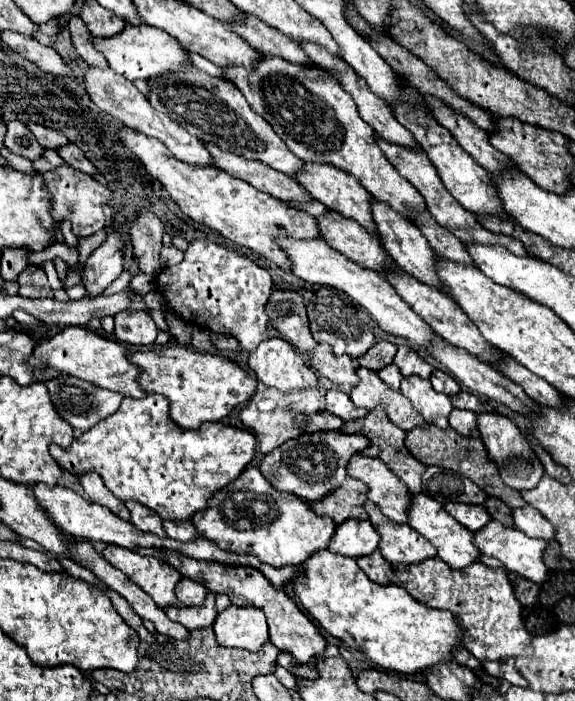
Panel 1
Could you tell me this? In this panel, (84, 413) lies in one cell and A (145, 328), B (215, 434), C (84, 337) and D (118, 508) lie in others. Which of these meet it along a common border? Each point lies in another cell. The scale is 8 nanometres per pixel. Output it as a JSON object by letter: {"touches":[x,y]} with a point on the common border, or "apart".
{"A":"apart","B":{"touches":[103,419]},"C":{"touches":[94,383]},"D":"apart"}

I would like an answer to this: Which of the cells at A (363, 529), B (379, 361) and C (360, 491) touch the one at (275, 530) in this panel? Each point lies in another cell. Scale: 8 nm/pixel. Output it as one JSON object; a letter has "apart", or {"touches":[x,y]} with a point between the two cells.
{"A":{"touches":[332,537]},"B":"apart","C":{"touches":[322,516]}}

